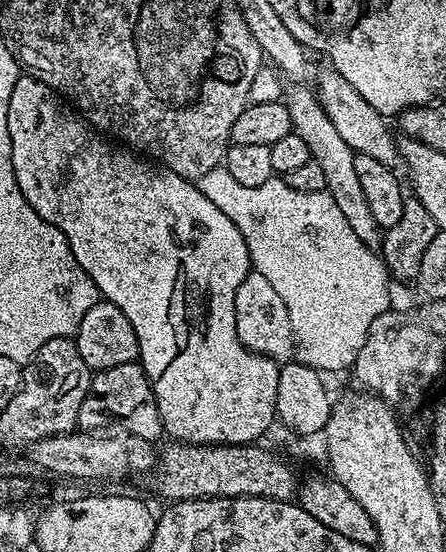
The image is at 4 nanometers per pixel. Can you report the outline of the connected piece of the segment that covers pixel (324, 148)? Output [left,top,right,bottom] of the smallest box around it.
[283,86,383,249]

